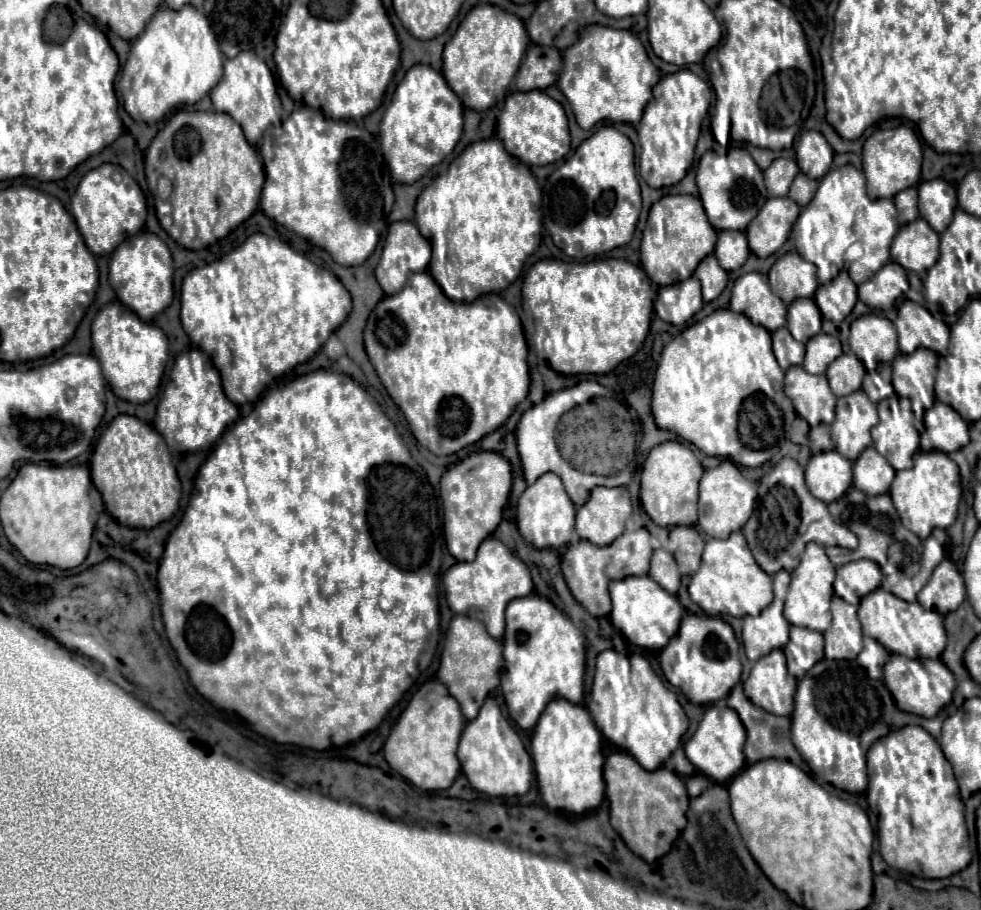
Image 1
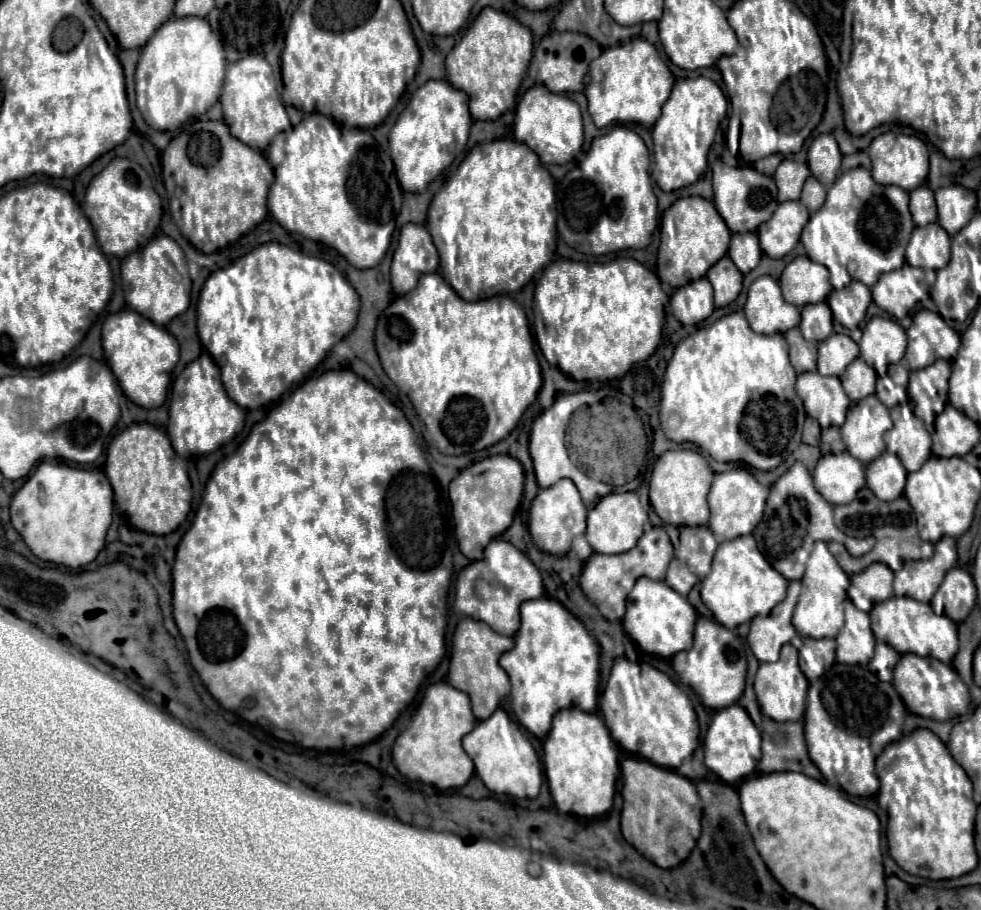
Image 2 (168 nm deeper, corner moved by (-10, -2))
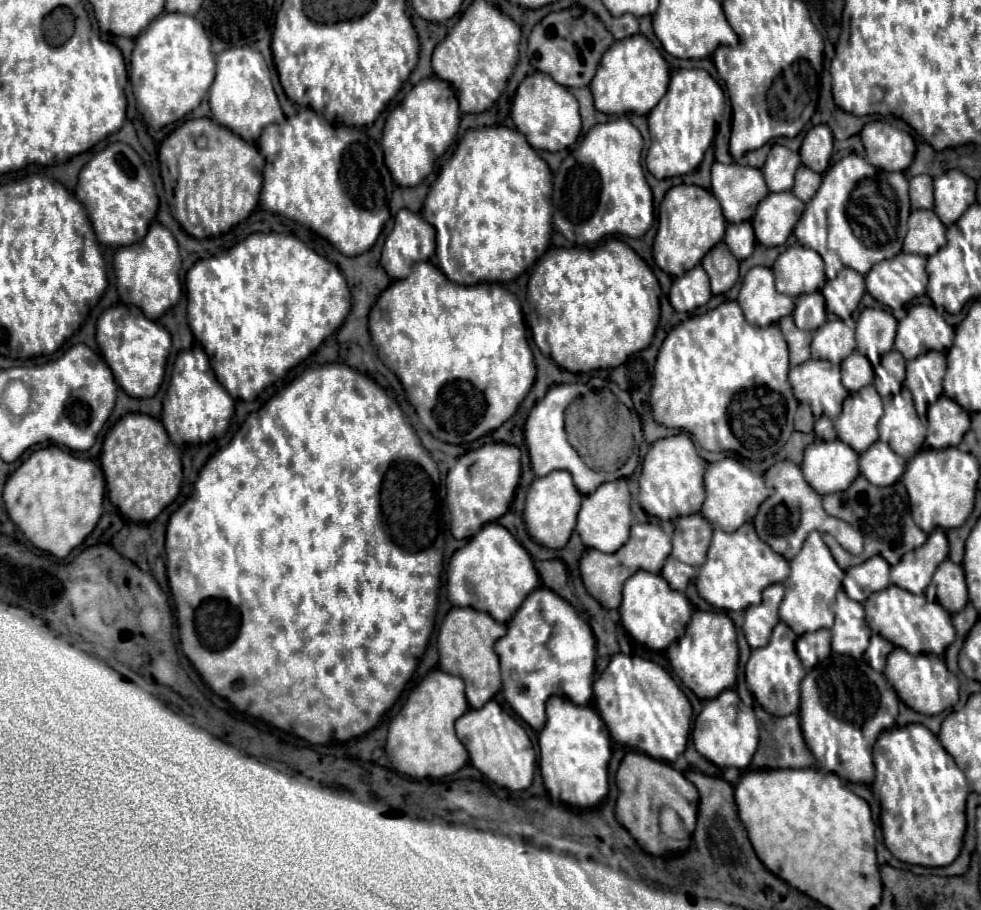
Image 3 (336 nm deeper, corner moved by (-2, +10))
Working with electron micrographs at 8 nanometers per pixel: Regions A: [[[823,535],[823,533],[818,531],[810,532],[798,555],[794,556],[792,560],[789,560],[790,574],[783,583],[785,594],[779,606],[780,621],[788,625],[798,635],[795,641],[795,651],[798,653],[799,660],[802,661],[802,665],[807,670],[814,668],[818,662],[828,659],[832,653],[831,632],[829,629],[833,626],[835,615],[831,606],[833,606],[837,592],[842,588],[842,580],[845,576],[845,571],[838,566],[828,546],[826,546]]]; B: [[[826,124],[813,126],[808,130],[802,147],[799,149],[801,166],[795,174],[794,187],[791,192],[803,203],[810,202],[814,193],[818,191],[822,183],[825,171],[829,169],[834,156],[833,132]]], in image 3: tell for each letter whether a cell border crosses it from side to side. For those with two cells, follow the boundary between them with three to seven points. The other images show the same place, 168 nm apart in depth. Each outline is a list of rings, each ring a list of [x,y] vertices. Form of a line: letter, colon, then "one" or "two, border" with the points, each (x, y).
A: two, border (828, 629), (819, 628), (811, 632), (801, 633), (798, 636)
B: two, border (801, 165), (803, 164), (823, 175)

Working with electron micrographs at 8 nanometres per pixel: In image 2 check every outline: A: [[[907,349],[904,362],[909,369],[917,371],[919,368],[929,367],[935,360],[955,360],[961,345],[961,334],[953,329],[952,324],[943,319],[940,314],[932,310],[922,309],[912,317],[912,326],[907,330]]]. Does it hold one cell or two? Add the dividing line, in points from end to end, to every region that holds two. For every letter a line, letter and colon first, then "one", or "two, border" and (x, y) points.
A: one

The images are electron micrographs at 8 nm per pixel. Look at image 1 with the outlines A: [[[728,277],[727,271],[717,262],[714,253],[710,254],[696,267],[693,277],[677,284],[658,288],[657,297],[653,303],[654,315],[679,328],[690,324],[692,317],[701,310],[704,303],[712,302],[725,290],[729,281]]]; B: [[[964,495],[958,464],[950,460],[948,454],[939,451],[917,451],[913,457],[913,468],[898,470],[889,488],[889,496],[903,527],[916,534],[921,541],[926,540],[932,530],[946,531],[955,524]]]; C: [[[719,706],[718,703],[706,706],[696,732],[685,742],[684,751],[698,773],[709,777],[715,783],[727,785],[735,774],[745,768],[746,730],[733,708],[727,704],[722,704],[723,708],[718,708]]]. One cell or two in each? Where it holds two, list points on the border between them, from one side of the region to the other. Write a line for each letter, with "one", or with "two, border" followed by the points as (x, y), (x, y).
A: two, border (693, 277), (700, 283), (703, 303)
B: one
C: one

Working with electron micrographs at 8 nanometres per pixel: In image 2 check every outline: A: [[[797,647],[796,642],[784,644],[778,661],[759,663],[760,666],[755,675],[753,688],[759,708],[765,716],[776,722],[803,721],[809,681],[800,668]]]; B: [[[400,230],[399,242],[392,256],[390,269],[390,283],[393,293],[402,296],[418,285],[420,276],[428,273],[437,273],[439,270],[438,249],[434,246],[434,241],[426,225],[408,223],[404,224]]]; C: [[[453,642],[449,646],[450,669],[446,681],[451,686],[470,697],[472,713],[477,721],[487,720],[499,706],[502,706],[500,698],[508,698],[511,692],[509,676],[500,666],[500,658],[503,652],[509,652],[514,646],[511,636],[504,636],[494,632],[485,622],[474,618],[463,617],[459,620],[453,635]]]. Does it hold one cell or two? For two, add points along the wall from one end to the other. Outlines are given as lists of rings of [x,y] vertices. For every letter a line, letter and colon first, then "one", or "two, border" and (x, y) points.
A: one
B: one
C: one

